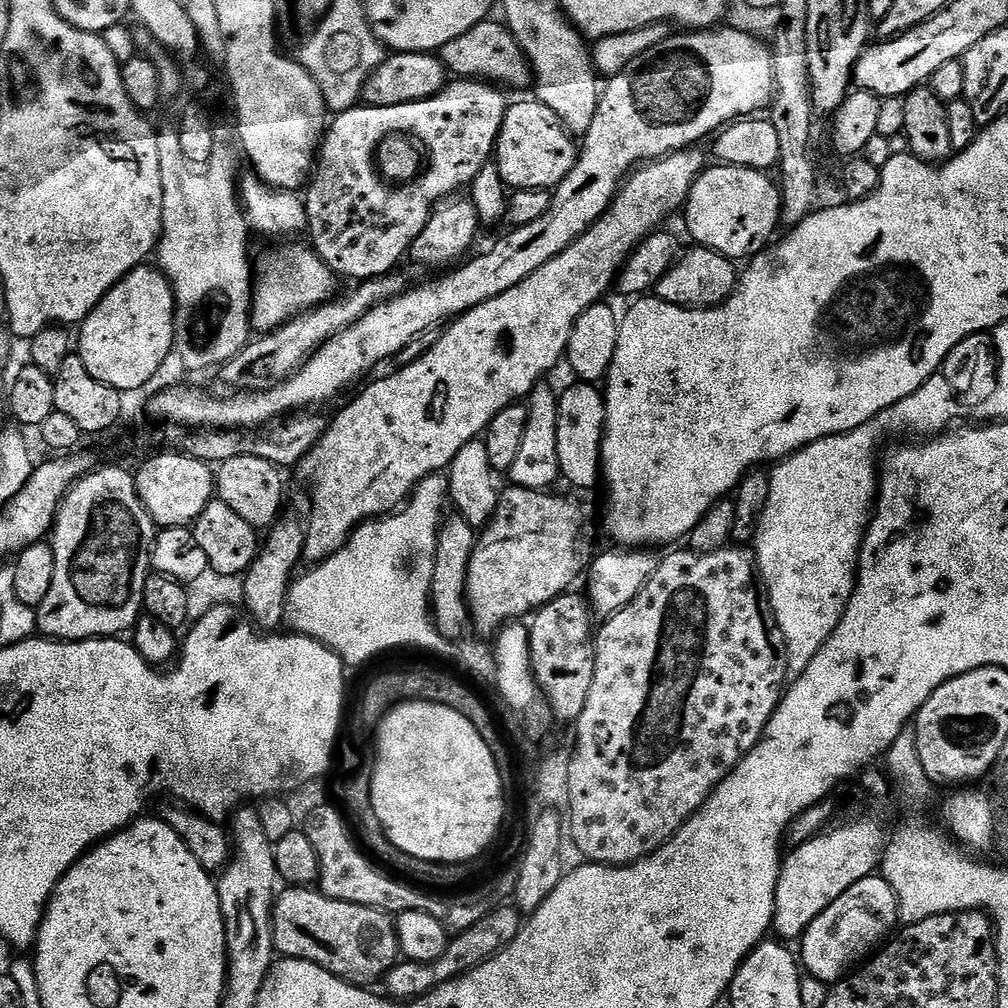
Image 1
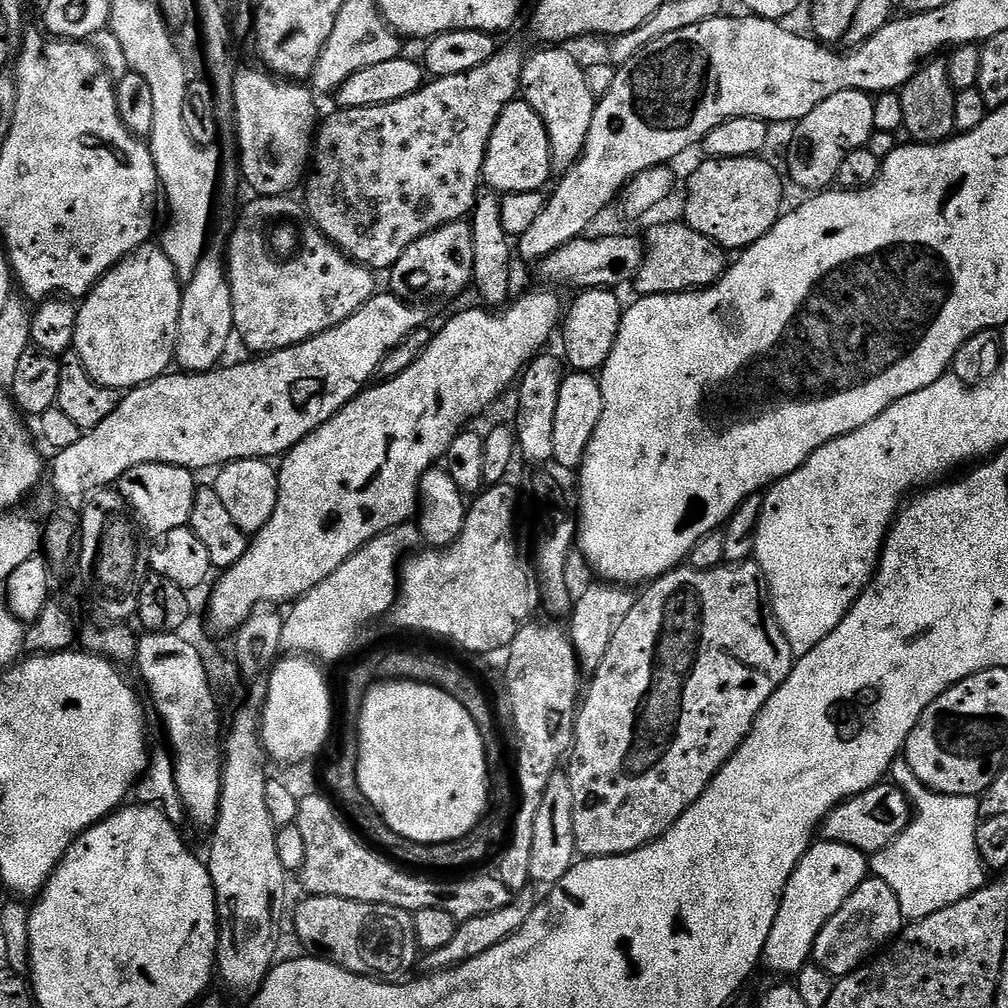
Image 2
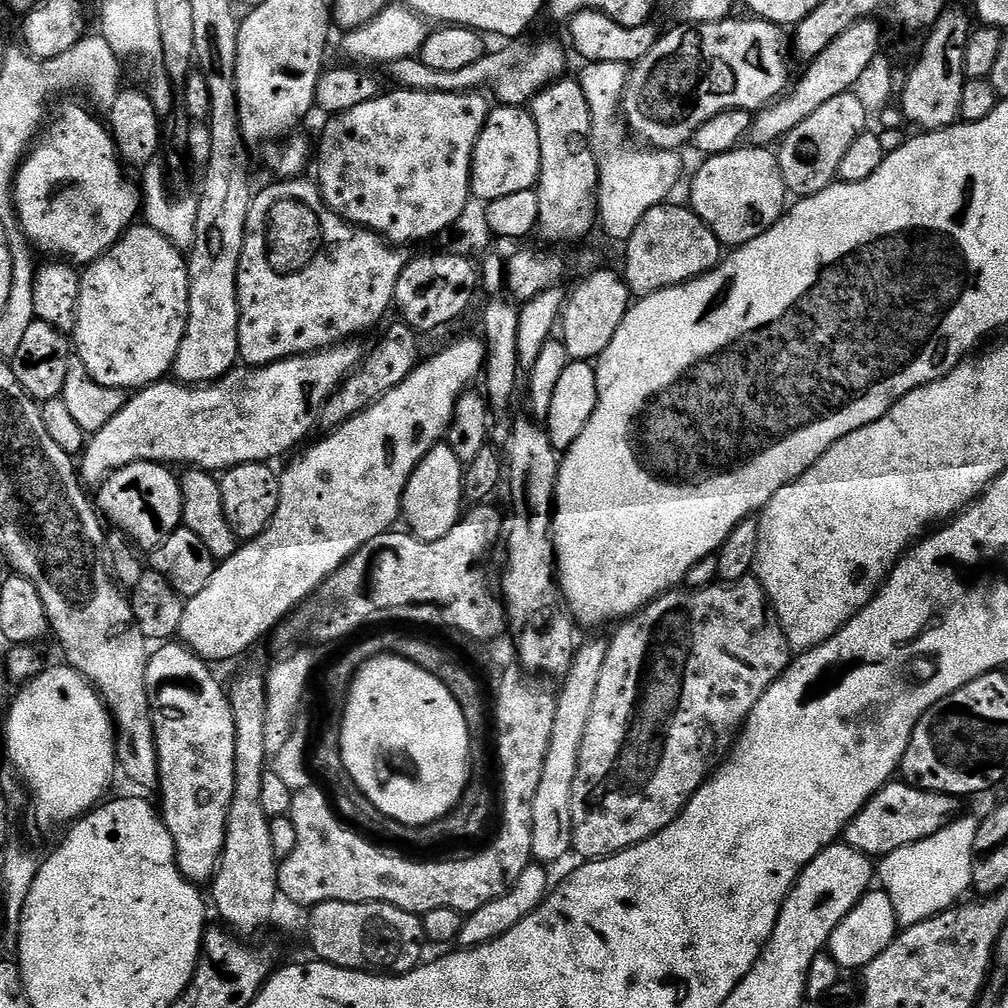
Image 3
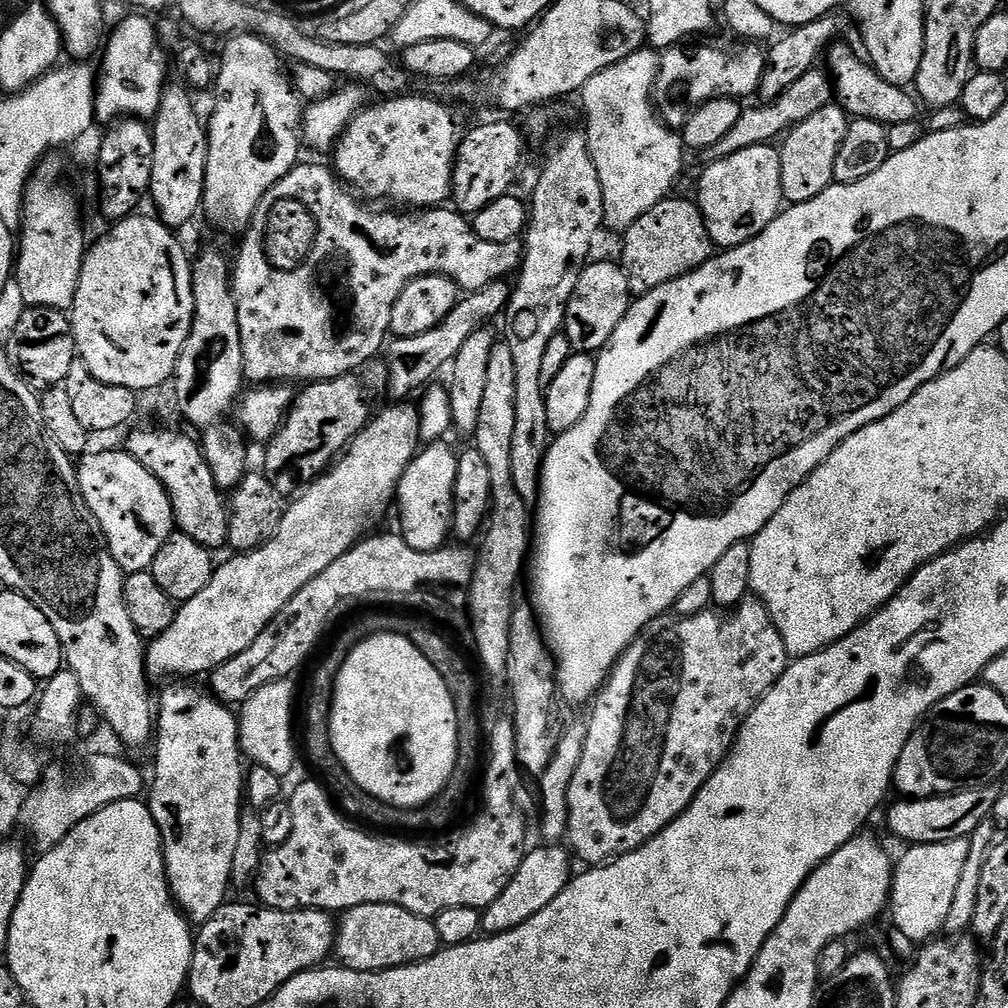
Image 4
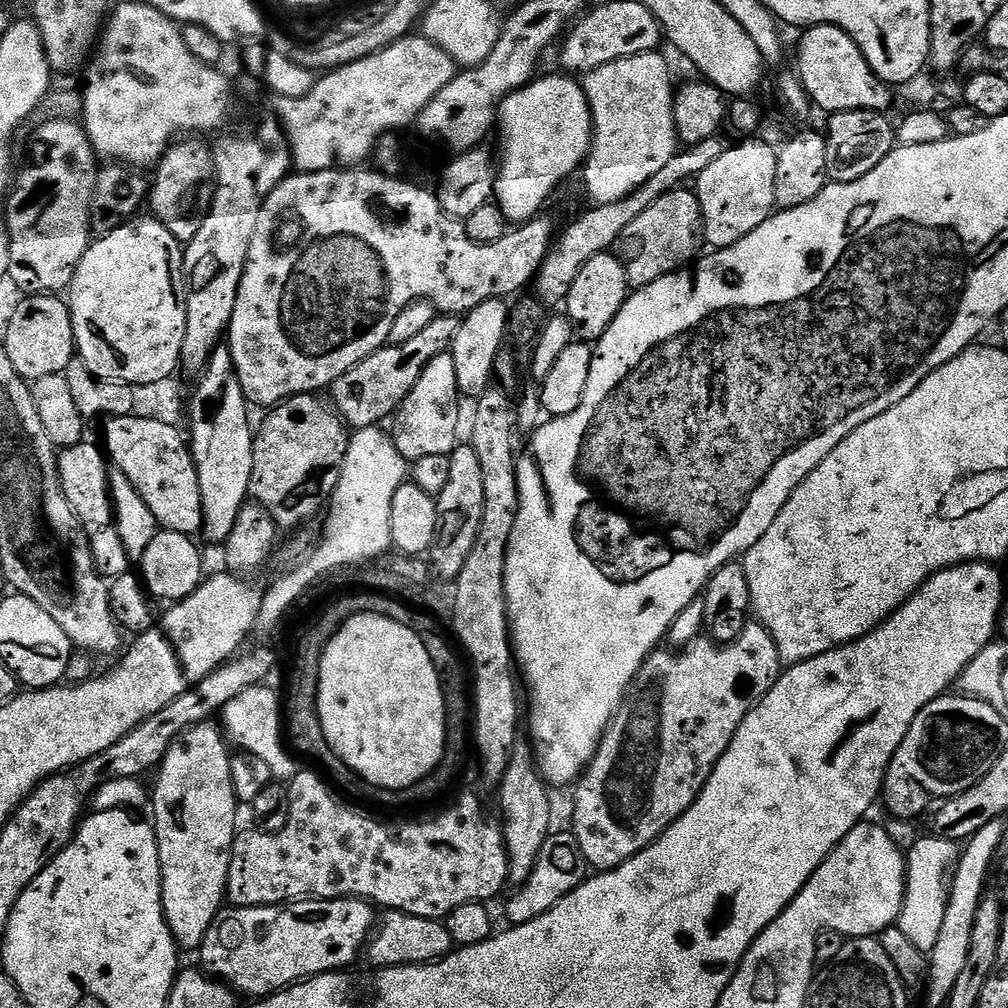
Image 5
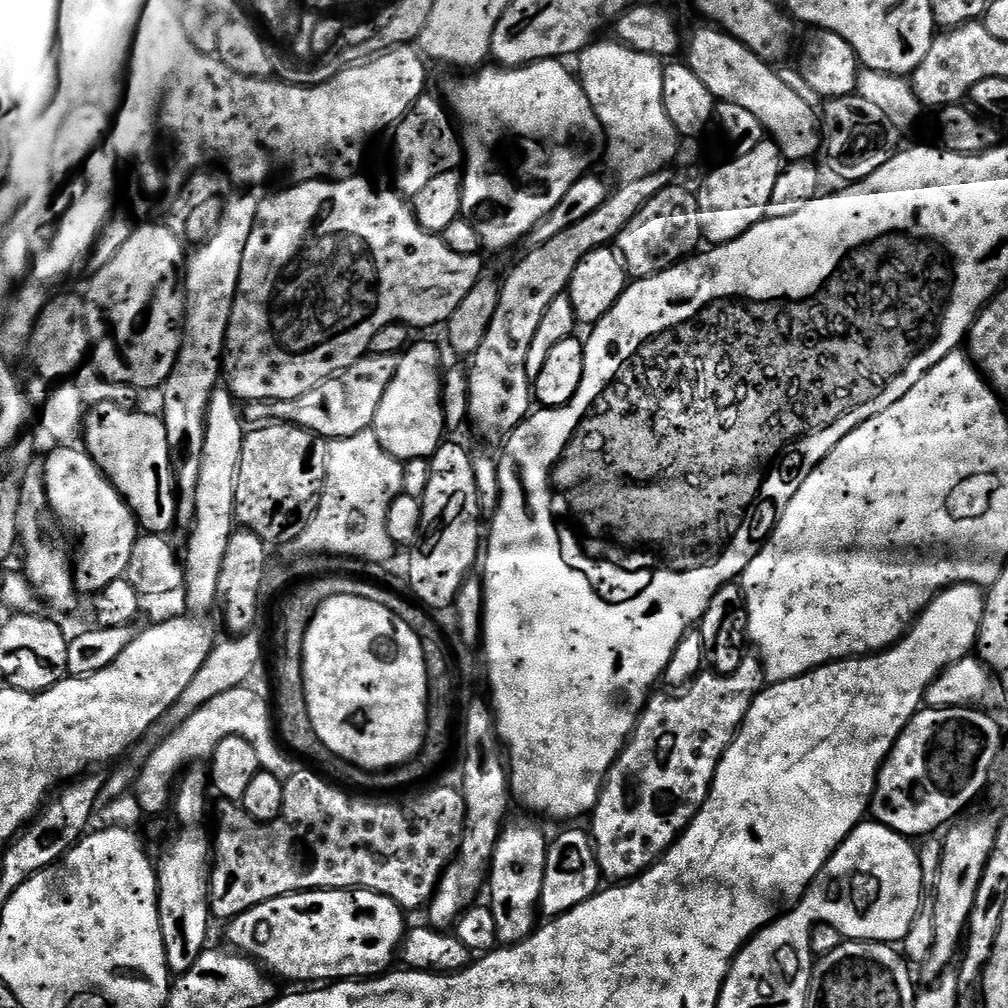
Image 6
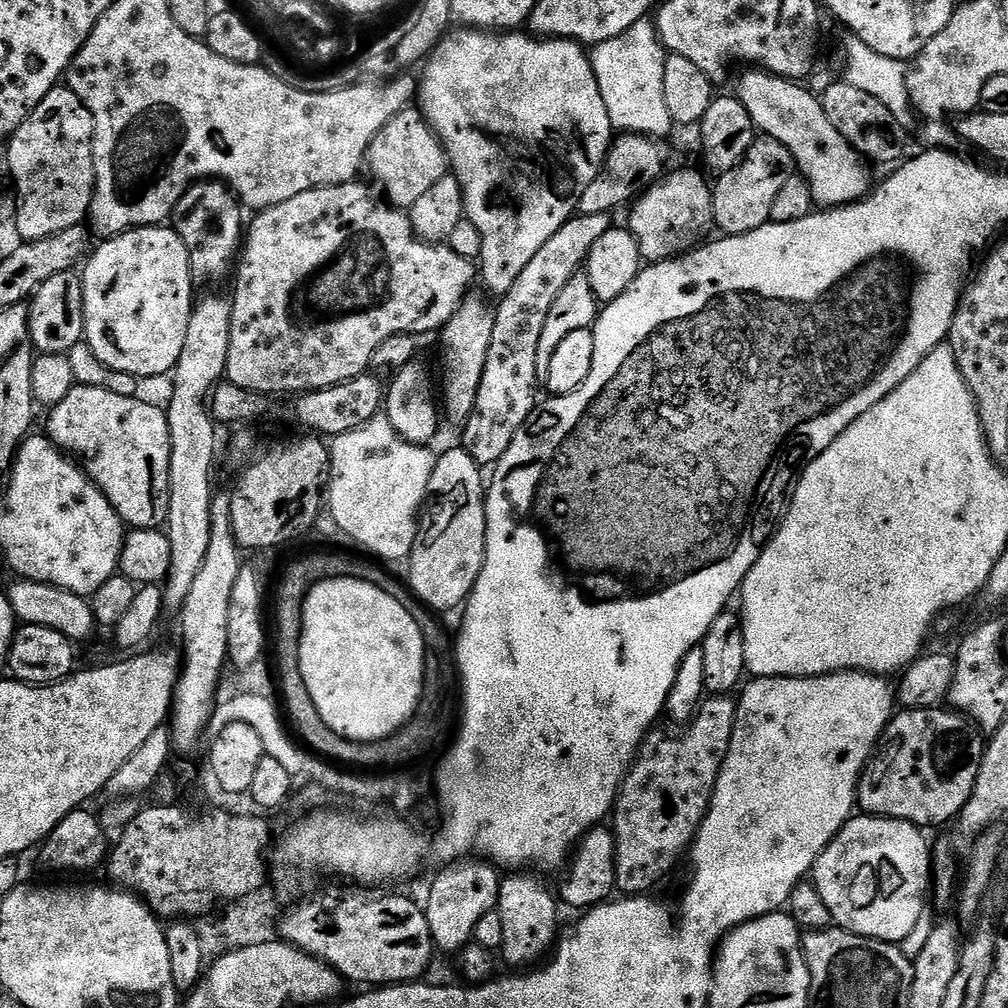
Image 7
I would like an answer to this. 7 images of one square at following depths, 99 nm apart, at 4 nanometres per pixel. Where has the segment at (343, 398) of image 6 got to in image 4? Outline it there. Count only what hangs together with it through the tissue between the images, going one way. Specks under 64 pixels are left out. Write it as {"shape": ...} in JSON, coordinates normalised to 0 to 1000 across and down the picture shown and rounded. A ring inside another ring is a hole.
{"shape":[[[491,278],[477,290],[463,291],[453,300],[450,308],[446,308],[446,312],[442,312],[442,315],[438,315],[438,319],[431,323],[431,327],[423,327],[423,331],[415,331],[402,337],[394,336],[389,345],[389,354],[385,357],[385,389],[390,393],[388,396],[393,399],[404,398],[408,389],[416,390],[422,383],[428,382],[434,376],[432,373],[439,365],[441,368],[451,357],[458,342],[475,325],[487,322],[487,317],[503,307],[505,293],[505,279]]]}

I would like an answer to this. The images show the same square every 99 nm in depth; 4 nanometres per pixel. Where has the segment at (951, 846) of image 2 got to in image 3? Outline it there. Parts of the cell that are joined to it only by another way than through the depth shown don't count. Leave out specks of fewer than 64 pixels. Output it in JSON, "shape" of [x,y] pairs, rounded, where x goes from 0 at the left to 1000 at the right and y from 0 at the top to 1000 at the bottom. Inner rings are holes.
{"shape":[[[953,809],[938,821],[932,821],[927,827],[915,831],[915,835],[895,839],[872,854],[871,877],[873,873],[872,880],[883,891],[883,895],[887,895],[890,918],[910,917],[929,909],[938,901],[945,900],[955,890],[952,888],[963,882],[962,823],[967,822],[969,817],[969,811]]]}

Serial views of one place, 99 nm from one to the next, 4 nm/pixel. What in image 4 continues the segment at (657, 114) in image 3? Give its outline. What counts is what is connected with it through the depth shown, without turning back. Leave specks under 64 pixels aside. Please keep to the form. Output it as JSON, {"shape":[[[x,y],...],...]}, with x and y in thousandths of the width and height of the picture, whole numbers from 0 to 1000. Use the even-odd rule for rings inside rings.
{"shape":[[[734,42],[731,48],[709,48],[698,44],[695,48],[668,46],[658,49],[651,83],[647,86],[649,106],[658,122],[668,129],[678,128],[688,110],[699,99],[735,97],[751,90],[758,72],[760,52],[753,43]]]}

